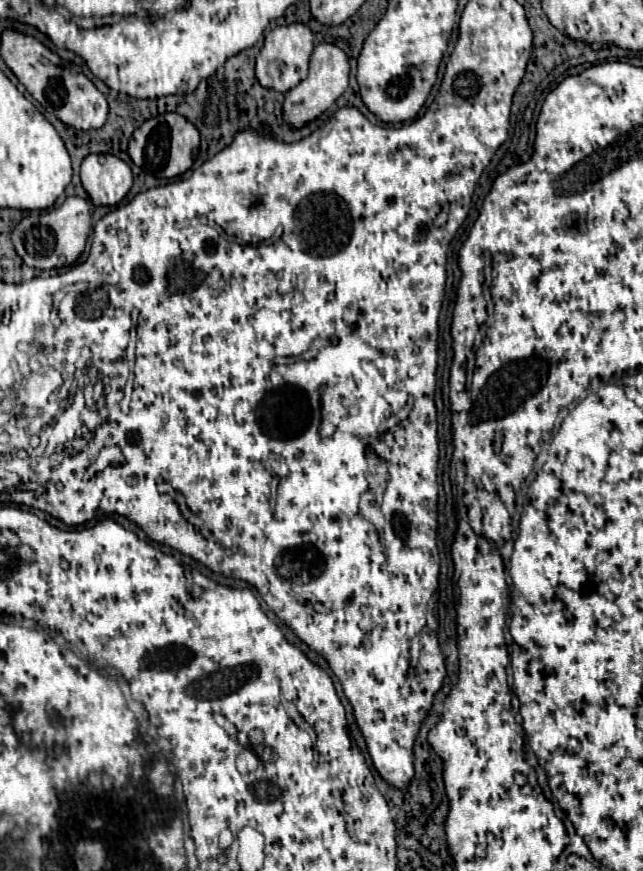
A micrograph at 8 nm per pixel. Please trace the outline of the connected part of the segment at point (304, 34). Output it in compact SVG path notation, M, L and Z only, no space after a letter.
M291 23L291 25L281 25L275 27L267 37L265 45L261 47L261 53L257 55L257 67L255 75L263 87L273 87L275 91L289 91L295 87L299 81L307 77L309 69L309 57L313 53L313 33L305 23Z

